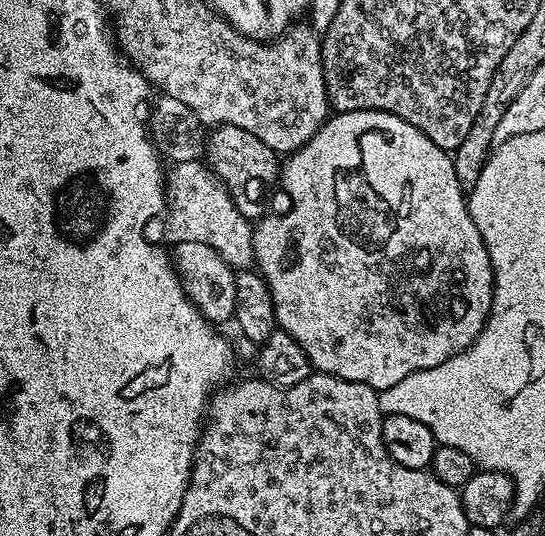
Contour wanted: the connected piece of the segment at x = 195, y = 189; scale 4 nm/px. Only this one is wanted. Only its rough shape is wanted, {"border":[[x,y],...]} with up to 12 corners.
{"border":[[201,161],[164,177],[170,219],[155,244],[208,244],[255,265],[254,226]]}

